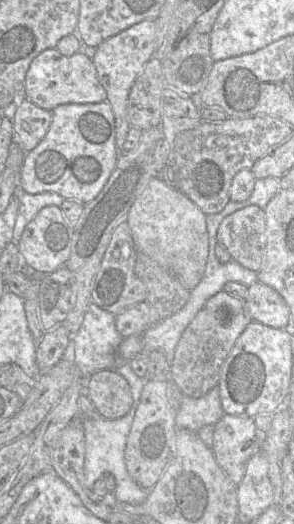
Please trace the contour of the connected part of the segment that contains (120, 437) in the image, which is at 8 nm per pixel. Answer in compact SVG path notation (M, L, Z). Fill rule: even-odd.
M102 416L82 418L85 434L84 474L85 483L89 488L105 473L112 474L115 478L115 490L112 494L115 500L141 504L146 500L150 490L142 488L131 478L125 463L125 448L132 423L133 418L130 419L128 416L122 419L106 419Z

